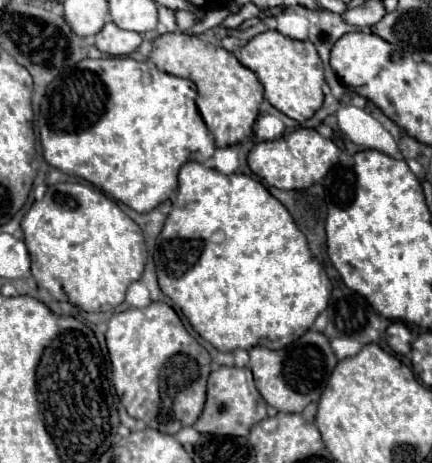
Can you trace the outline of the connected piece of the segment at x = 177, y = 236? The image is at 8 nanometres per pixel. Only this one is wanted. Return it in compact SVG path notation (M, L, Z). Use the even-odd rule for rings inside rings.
M187 162L179 170L177 200L173 204L171 214L167 216L167 222L165 222L161 234L157 236L157 248L155 248L153 260L155 260L155 266L157 266L159 286L161 286L163 294L167 294L181 308L181 312L187 316L187 320L191 322L195 332L221 352L233 352L237 348L249 350L253 346L265 346L265 348L271 348L271 350L279 350L281 346L287 346L289 342L297 340L301 334L305 334L305 330L309 330L313 326L315 318L327 308L327 302L329 302L329 296L331 296L331 282L327 278L327 272L313 258L313 254L307 246L305 234L295 226L295 222L293 222L291 214L285 210L285 206L277 198L273 198L259 180L255 180L251 176L245 176L241 172L225 176L225 174L221 174L213 168L207 168L199 162Z

